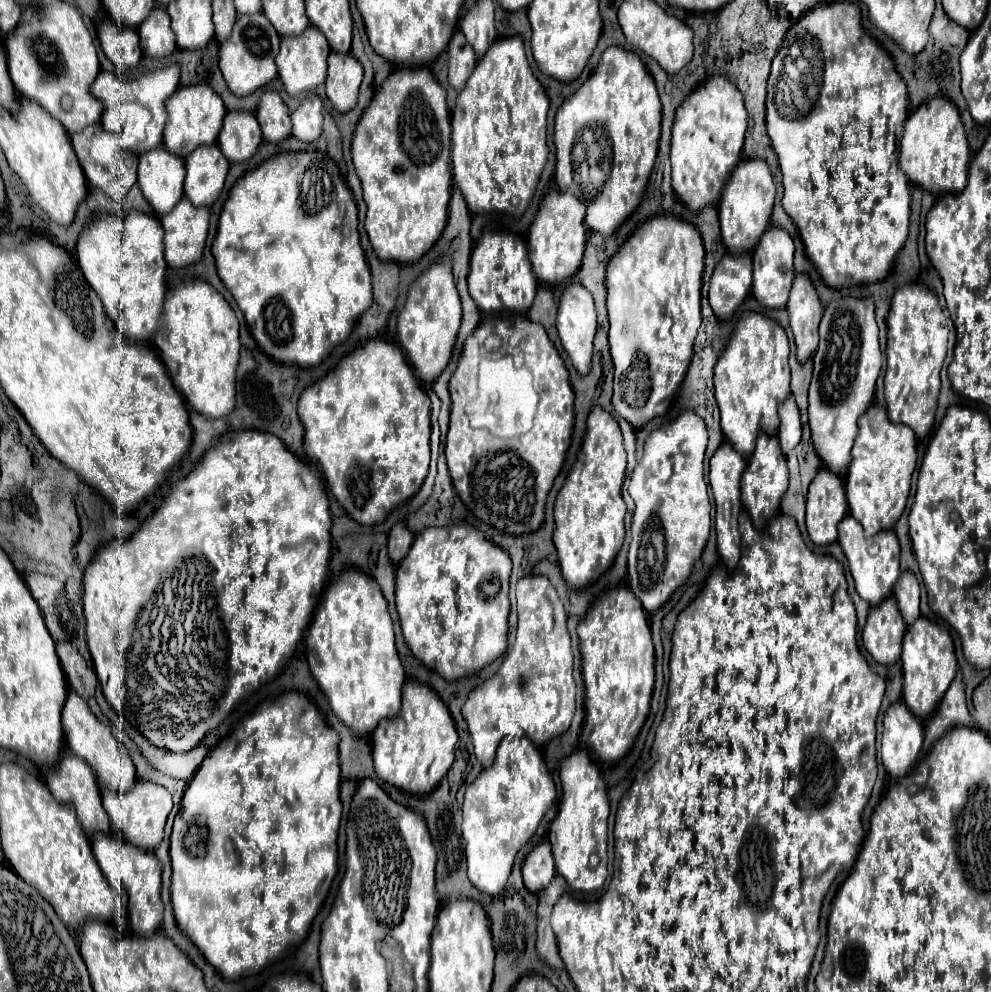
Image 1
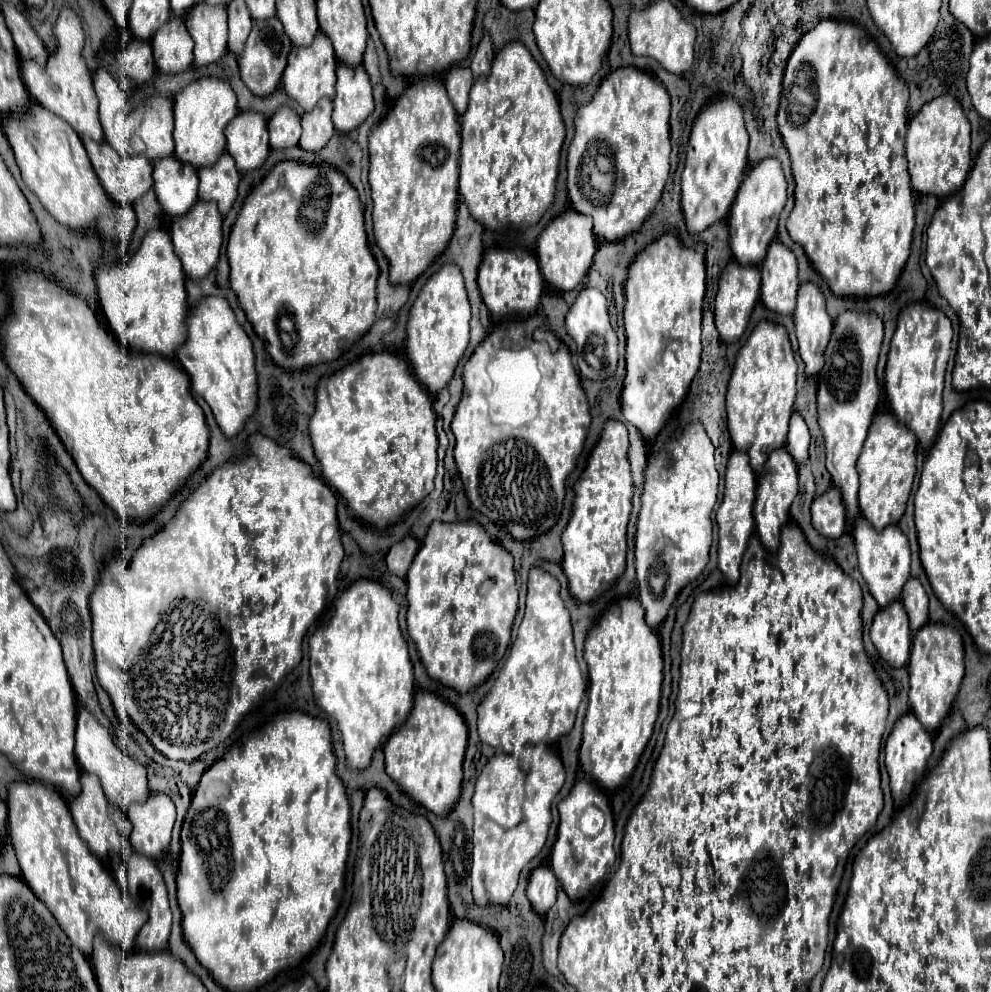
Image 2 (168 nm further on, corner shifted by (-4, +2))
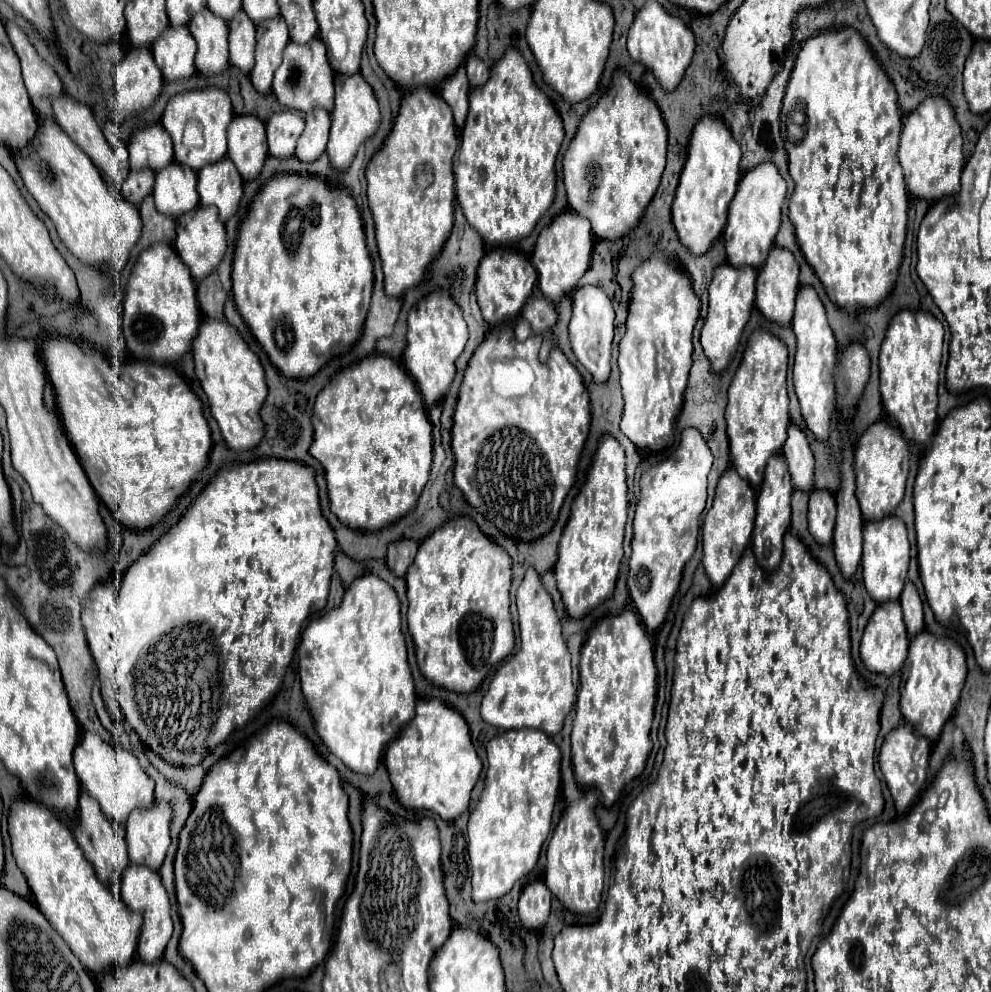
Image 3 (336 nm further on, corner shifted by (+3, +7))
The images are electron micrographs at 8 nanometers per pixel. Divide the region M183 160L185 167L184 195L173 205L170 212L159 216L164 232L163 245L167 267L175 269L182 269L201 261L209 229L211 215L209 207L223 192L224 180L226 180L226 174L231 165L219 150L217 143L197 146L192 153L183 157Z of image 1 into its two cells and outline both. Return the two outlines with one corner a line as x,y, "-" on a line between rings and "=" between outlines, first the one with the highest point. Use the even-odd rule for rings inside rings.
217,143
197,146
183,157
184,195
196,207
210,207
221,195
229,163
=
183,195
180,201
173,205
170,212
159,216
164,232
163,245
167,267
182,269
201,261
209,229
210,215
209,207
196,207
189,203
186,195

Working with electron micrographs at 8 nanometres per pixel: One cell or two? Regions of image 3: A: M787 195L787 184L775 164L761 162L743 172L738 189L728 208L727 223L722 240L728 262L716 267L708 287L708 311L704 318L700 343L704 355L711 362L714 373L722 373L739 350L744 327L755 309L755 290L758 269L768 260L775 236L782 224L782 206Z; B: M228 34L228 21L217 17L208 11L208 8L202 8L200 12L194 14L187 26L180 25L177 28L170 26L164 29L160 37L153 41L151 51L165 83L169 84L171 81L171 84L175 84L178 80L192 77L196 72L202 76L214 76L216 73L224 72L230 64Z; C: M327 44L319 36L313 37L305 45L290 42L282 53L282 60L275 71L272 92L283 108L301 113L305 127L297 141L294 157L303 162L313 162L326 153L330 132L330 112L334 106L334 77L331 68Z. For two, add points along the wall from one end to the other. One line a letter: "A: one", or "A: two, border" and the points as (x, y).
A: two, border (727, 262), (734, 267), (749, 266), (757, 270)
B: two, border (185, 26), (188, 28), (189, 34), (196, 46), (193, 58), (196, 71)
C: two, border (329, 112), (321, 106), (315, 105), (303, 114)

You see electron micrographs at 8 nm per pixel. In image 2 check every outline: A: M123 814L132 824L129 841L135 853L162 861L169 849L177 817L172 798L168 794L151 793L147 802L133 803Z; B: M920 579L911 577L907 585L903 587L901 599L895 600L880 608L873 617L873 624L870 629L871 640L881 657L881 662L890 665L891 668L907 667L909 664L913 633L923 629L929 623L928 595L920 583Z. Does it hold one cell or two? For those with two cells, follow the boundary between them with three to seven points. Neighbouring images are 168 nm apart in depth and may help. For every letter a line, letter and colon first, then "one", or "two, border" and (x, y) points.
A: one
B: two, border (901, 599), (901, 604), (907, 614), (908, 627), (912, 633)

